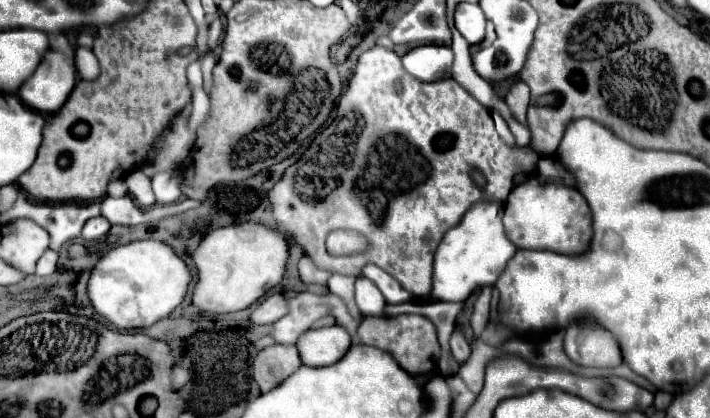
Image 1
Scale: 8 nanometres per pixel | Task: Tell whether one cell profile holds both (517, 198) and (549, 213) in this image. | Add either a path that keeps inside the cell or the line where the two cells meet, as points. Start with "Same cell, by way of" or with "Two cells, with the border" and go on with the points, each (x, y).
Same cell, by way of (530, 211)

